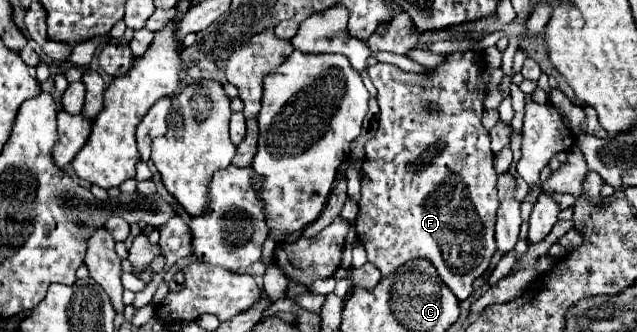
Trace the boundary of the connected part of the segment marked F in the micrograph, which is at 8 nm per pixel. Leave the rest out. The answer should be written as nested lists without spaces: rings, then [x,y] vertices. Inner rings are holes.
[[[466,51],[466,53],[452,53],[448,55],[448,61],[438,65],[436,69],[432,69],[430,75],[416,75],[416,73],[406,73],[394,65],[388,63],[376,63],[372,67],[368,67],[368,77],[374,83],[374,87],[378,89],[378,107],[380,107],[380,119],[378,119],[378,131],[372,139],[366,141],[366,157],[362,163],[362,199],[358,203],[358,217],[354,221],[356,233],[368,253],[368,261],[374,263],[380,273],[384,277],[392,275],[398,267],[402,267],[406,261],[412,259],[430,259],[440,275],[440,279],[450,287],[450,291],[458,297],[458,301],[466,301],[472,293],[474,293],[474,281],[488,269],[492,255],[496,253],[496,241],[494,241],[494,223],[496,223],[496,211],[500,207],[498,201],[498,191],[496,191],[496,171],[494,171],[494,153],[490,151],[490,135],[486,133],[486,129],[482,127],[480,119],[484,113],[484,95],[486,95],[486,87],[482,83],[482,65],[476,65],[474,59],[480,57],[478,51]],[[428,101],[432,101],[434,105],[438,105],[438,111],[428,113],[424,109],[424,105],[428,105]]]

